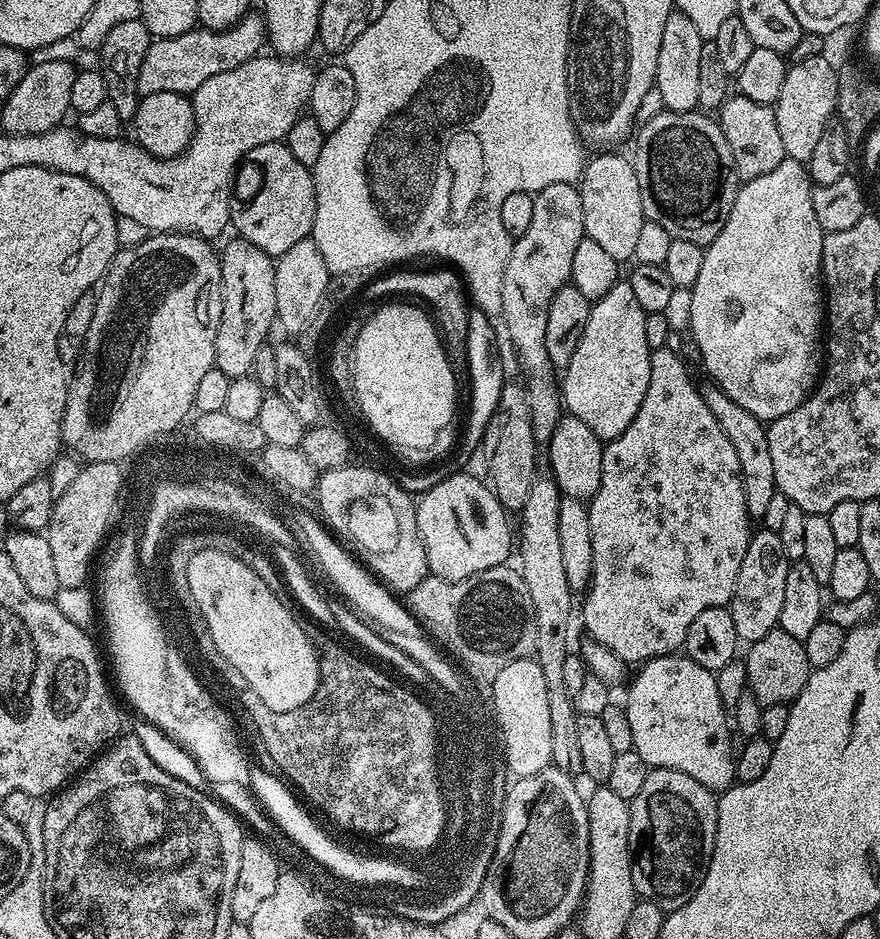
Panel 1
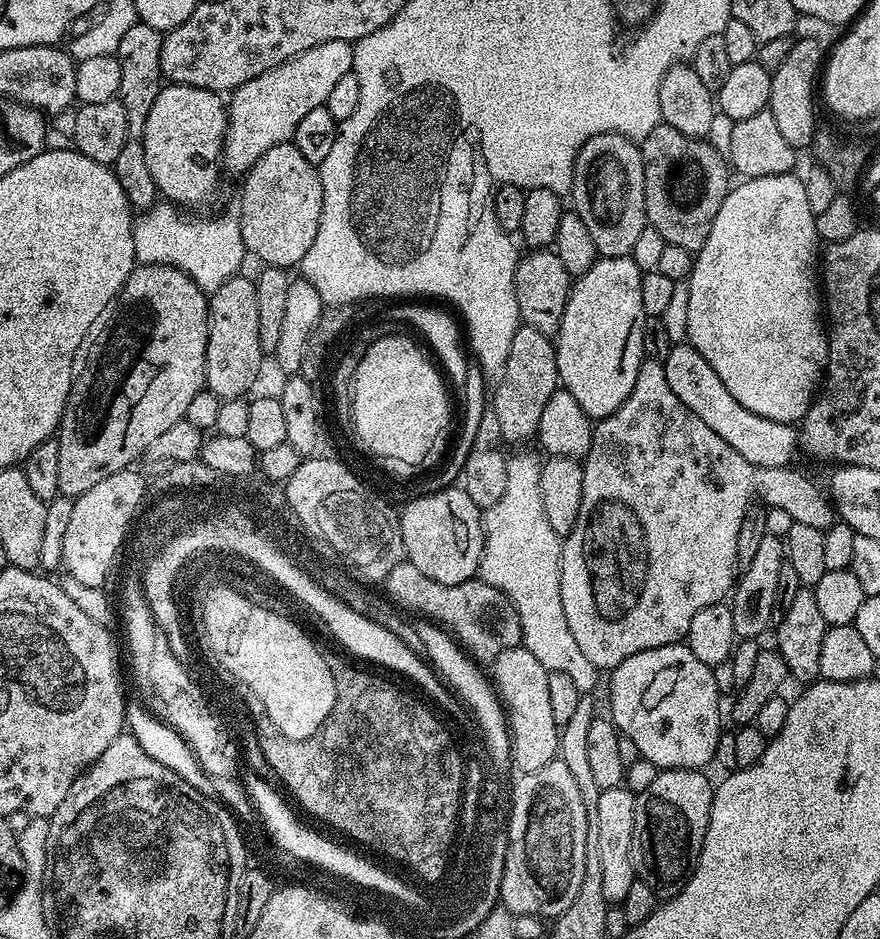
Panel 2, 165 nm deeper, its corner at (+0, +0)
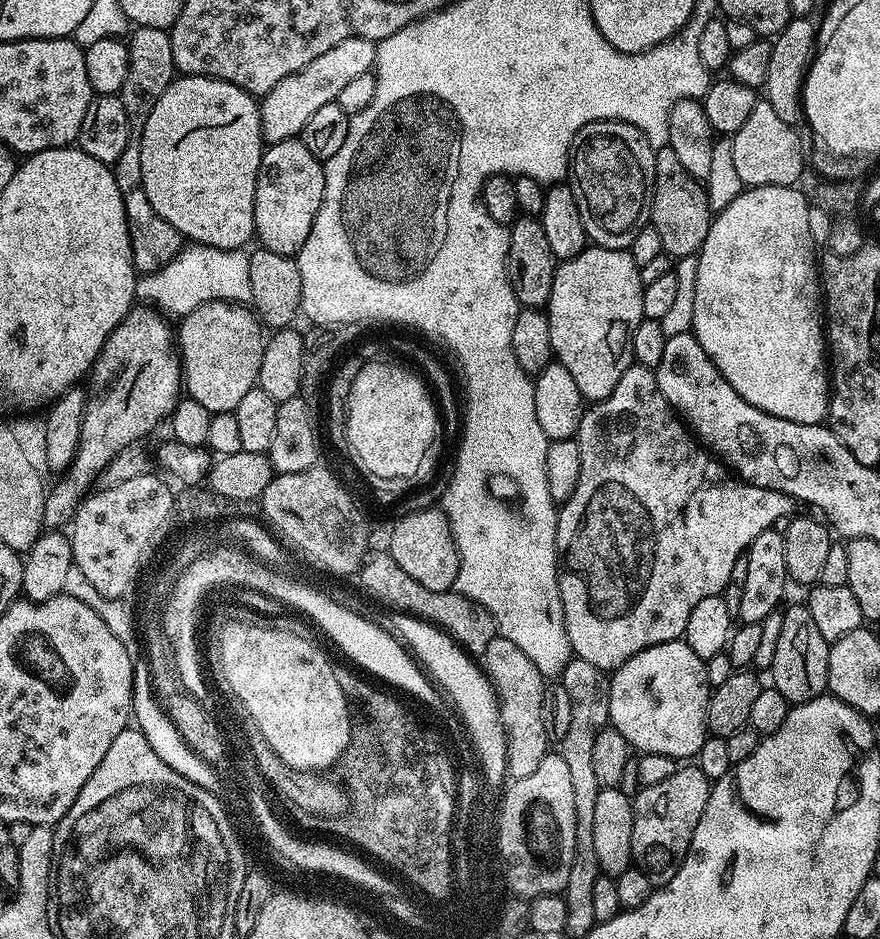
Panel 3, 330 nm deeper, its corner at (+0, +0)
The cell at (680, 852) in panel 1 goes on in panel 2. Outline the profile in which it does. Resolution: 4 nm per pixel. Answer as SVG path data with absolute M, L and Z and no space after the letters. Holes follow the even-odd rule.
M670 768L657 771L652 785L647 790L636 793L634 806L634 838L632 839L632 865L636 879L646 882L657 897L676 896L684 888L684 883L692 877L692 871L704 849L706 826L710 822L713 781L704 777L703 771L694 768Z

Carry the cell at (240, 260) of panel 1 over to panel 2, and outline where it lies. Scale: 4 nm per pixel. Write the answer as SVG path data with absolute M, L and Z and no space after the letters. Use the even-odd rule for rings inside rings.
M244 274L230 277L218 290L211 293L208 302L208 345L206 346L206 366L204 383L207 391L214 393L221 400L238 400L247 397L252 383L260 376L260 363L266 360L266 353L260 348L258 338L258 294L256 285Z

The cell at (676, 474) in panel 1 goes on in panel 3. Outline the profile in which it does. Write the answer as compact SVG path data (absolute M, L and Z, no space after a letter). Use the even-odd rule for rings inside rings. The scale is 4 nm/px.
M637 362L628 367L622 378L618 378L618 386L610 390L605 400L589 403L585 407L584 417L574 439L582 450L582 470L578 473L578 486L574 494L570 494L570 498L559 505L556 517L556 558L566 634L570 638L575 659L591 662L592 665L605 670L615 670L621 668L630 658L634 658L634 654L650 646L681 639L686 630L686 622L690 619L690 610L694 610L694 606L698 606L702 598L723 593L730 582L730 570L734 570L736 559L747 553L750 542L754 542L758 534L768 528L775 528L778 518L792 516L794 501L782 492L747 484L745 480L730 474L729 469L709 449L698 443L688 425L666 402L656 381L655 371Z

